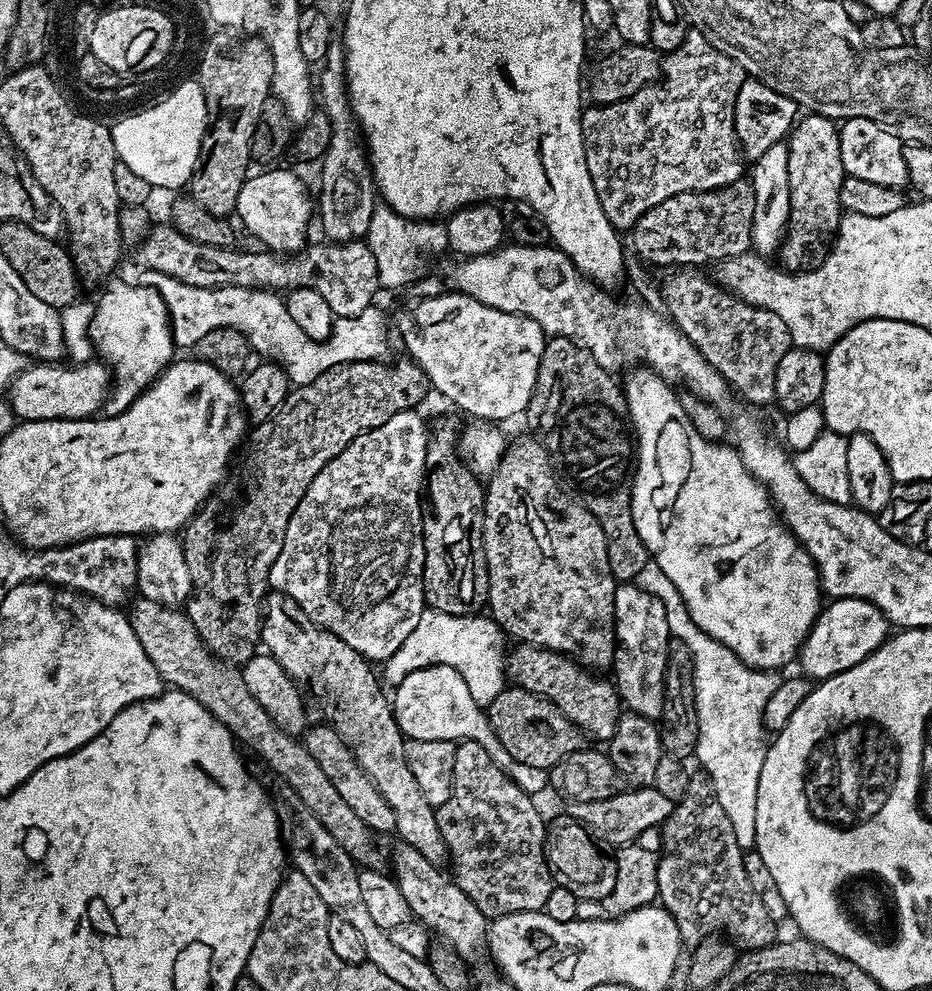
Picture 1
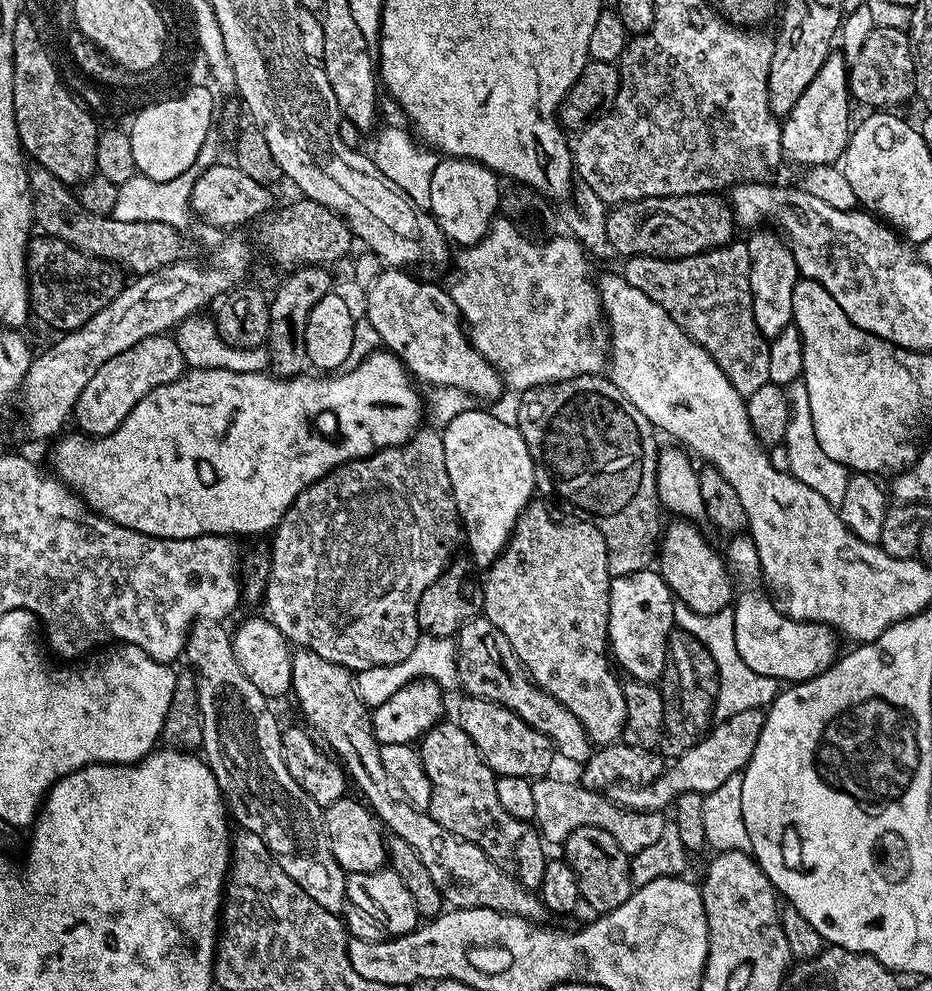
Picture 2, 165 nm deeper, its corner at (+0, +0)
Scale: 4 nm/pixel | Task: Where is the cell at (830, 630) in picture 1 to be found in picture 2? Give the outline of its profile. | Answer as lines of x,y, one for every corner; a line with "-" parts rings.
736,534
729,540
732,541
728,544
726,563
734,585
734,603
731,605
734,614
734,646
738,646
742,662
746,662
754,674
766,674
766,678
774,678
789,685
814,678
835,664
838,659
837,633
825,624
788,619
783,611
778,610
773,599
764,594
766,588
762,583
758,546
754,546
751,535

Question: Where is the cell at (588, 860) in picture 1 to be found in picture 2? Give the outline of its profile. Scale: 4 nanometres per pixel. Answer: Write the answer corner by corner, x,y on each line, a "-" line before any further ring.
582,826
564,839
562,859
574,870
578,878
580,898
594,906
596,914
603,914
622,906
634,890
630,874
630,857
606,830
598,826

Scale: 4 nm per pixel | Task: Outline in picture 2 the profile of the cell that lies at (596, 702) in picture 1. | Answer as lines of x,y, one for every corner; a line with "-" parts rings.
482,614
475,616
466,626
462,626
454,637
456,646
456,679
459,687
469,696
477,696
483,700
493,700
502,707
510,709
522,722
534,726
551,742
555,755
576,766
583,766
594,751
594,745
586,734
582,722
562,706
550,694
546,694
537,686
532,677
524,671
524,665
514,654
510,642

